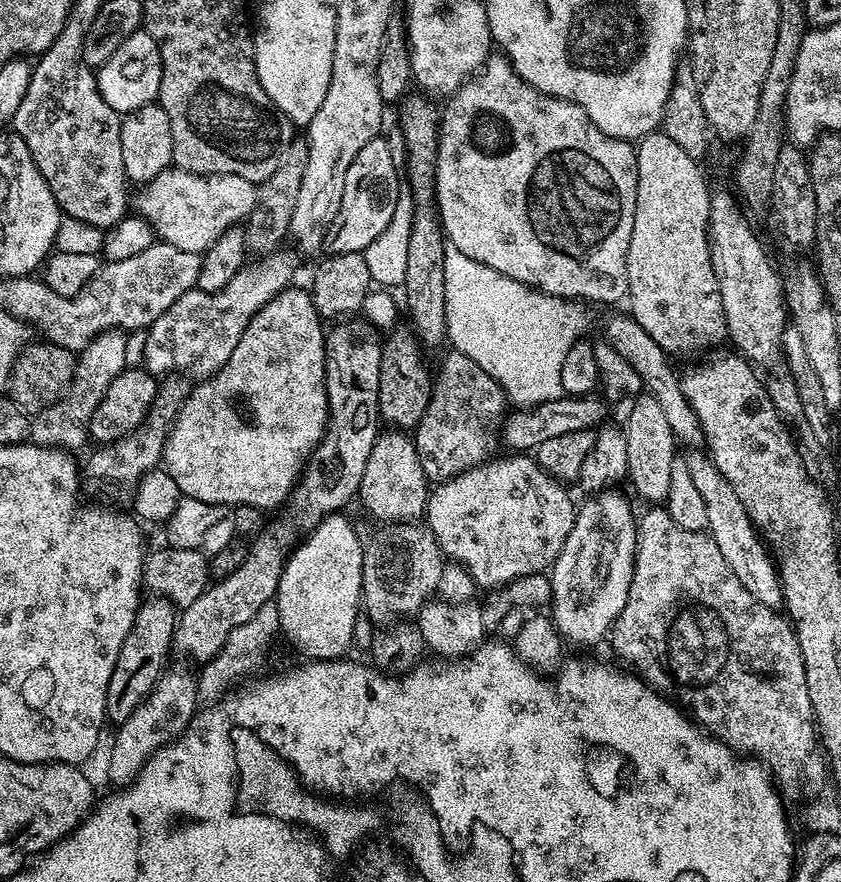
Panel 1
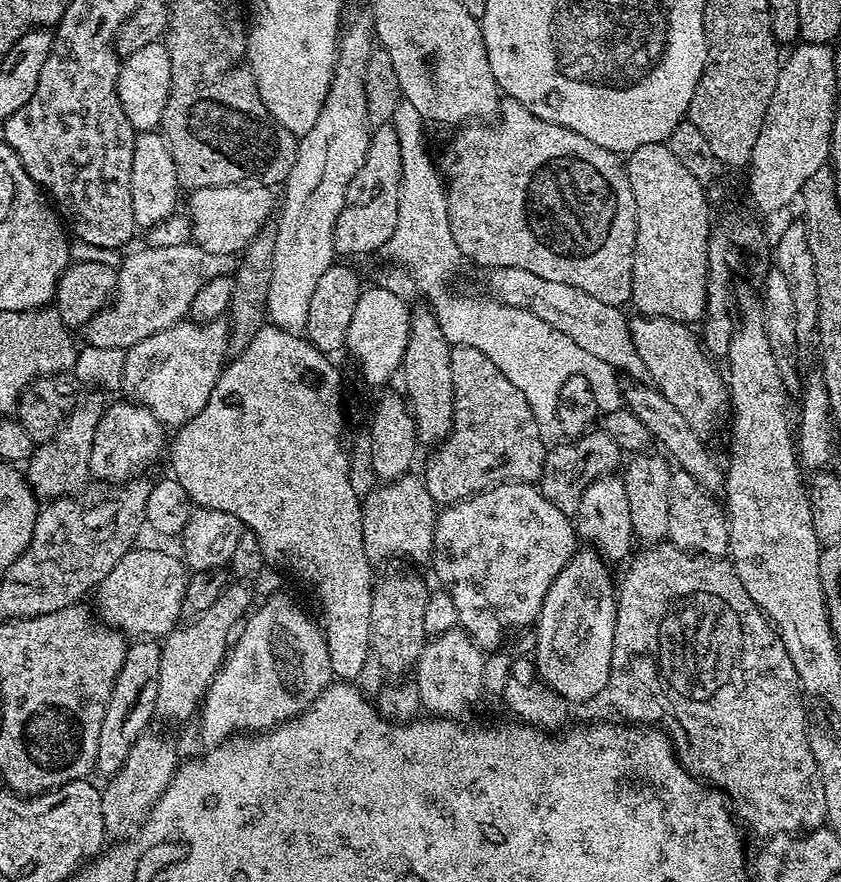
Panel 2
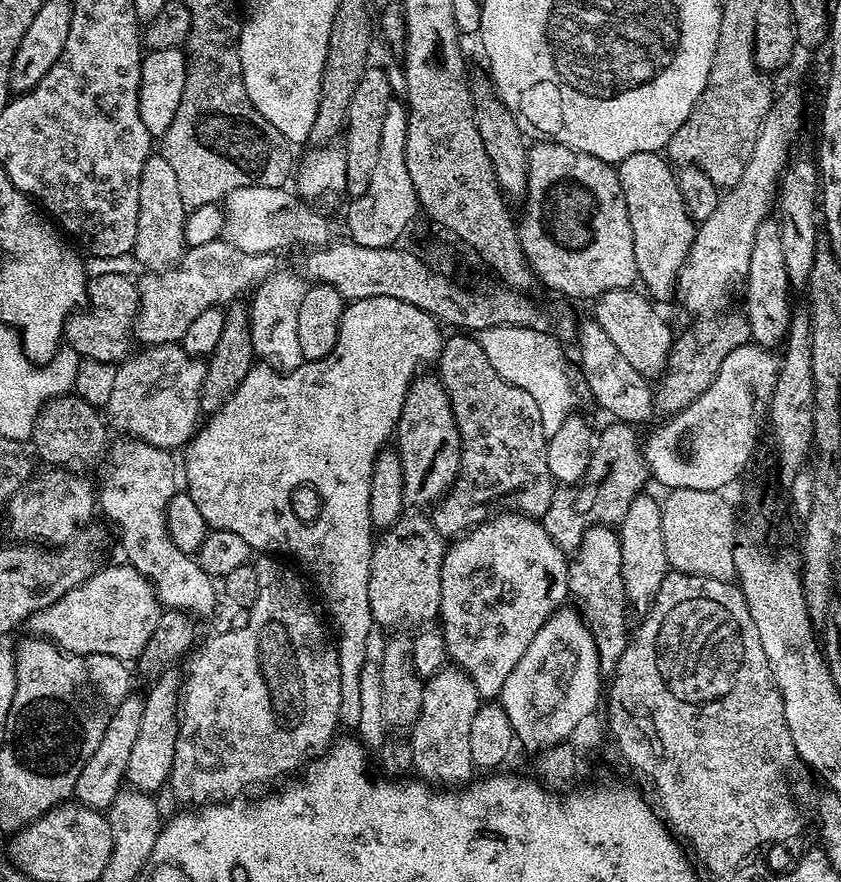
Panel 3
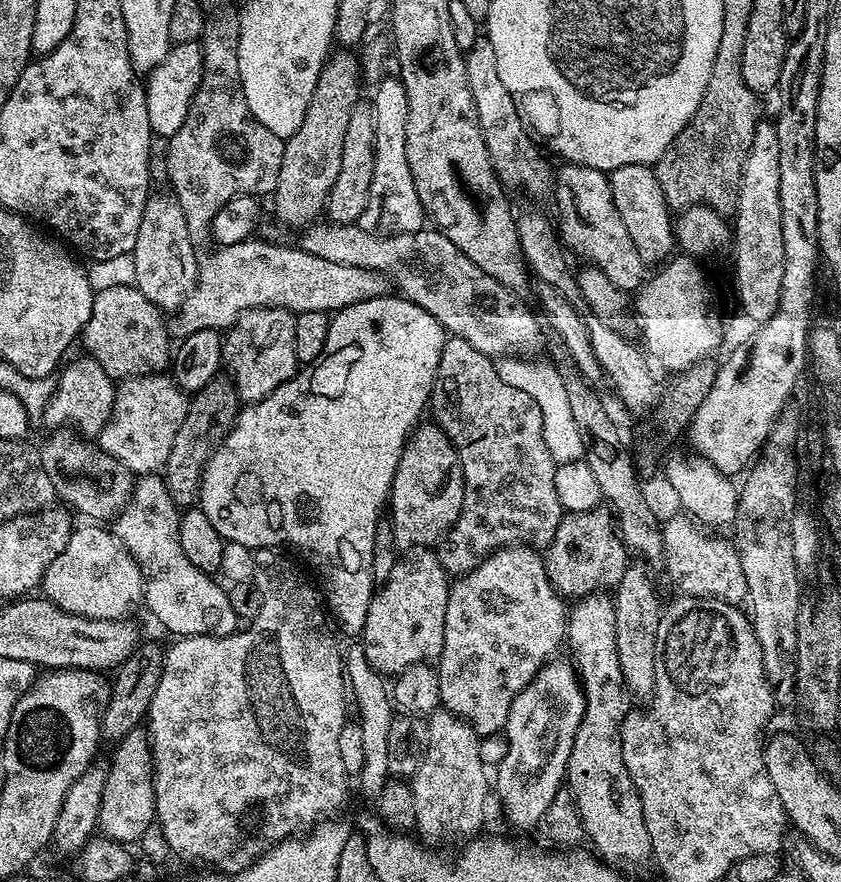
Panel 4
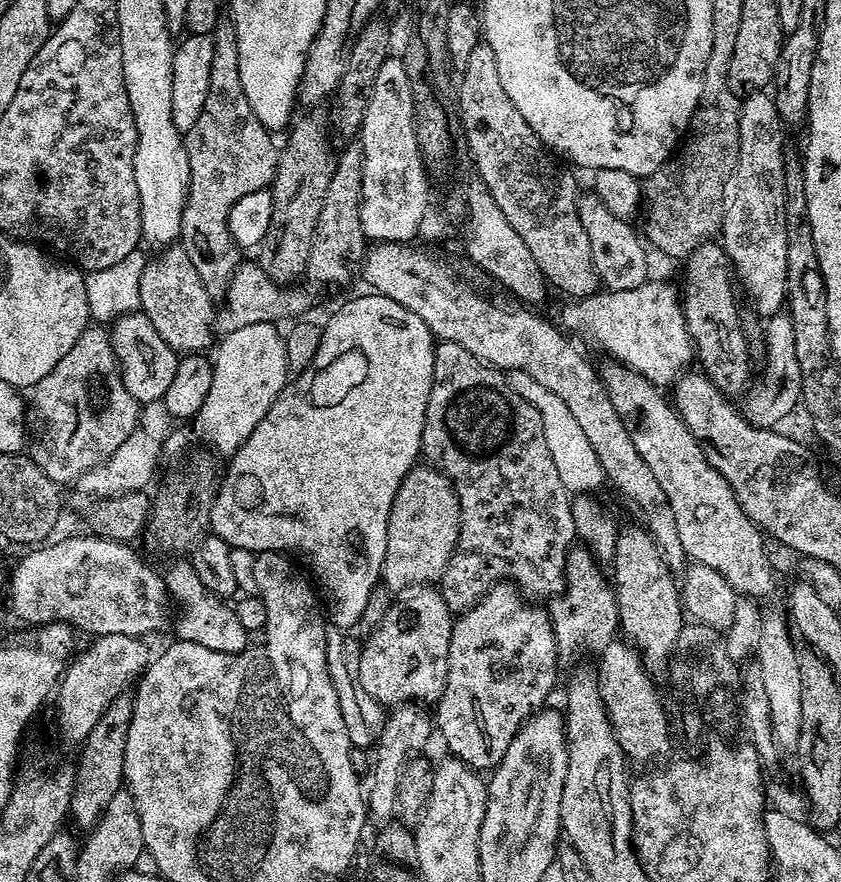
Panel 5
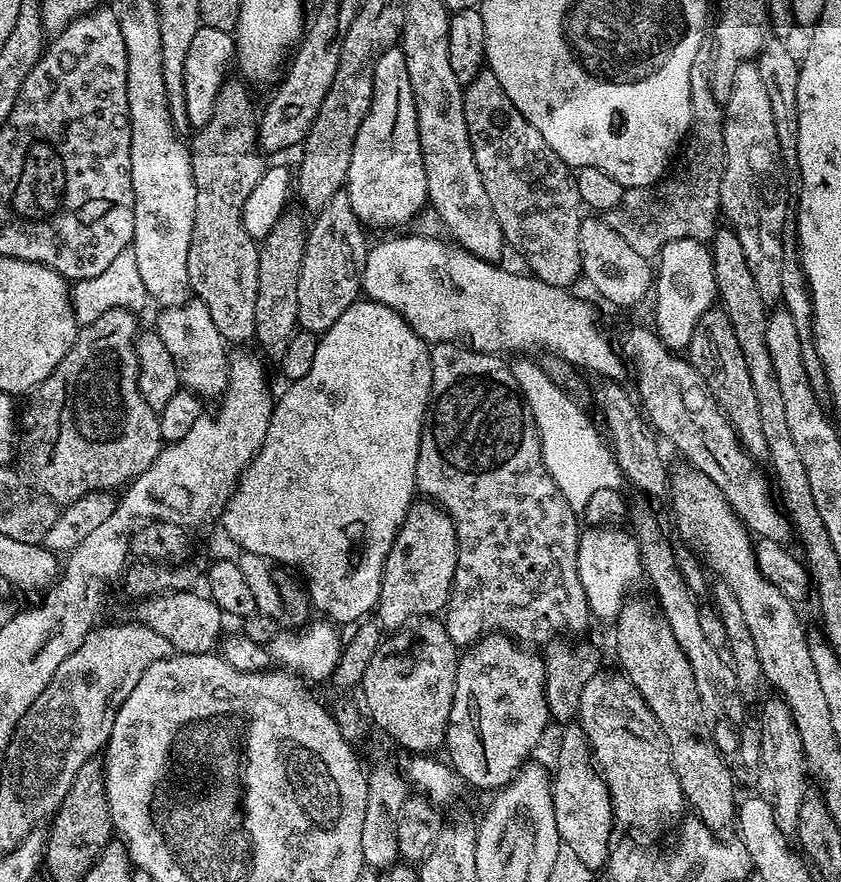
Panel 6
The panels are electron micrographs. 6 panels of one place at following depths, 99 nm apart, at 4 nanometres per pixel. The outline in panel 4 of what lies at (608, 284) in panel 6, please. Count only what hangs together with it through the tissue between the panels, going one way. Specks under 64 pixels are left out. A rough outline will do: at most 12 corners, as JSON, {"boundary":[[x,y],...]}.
{"boundary":[[554,172],[558,235],[625,294],[646,265],[614,206],[608,176]]}

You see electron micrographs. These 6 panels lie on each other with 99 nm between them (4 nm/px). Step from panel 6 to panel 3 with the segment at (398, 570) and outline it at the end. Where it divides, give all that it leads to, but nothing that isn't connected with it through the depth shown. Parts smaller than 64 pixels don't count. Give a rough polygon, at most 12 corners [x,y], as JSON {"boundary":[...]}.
{"boundary":[[417,375],[396,423],[405,501],[432,506],[460,473],[439,375]]}

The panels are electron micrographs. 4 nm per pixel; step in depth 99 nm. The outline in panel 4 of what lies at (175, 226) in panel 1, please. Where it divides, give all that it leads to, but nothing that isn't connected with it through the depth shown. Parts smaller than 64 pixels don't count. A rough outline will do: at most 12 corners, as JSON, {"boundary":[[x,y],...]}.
{"boundary":[[313,222],[299,247],[387,277],[474,350],[540,354],[537,313],[425,226]]}

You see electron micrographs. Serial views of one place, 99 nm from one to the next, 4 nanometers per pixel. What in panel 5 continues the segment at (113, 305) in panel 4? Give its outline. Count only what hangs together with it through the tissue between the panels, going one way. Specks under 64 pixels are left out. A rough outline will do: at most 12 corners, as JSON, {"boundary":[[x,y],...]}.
{"boundary":[[143,311],[110,328],[137,404],[163,401],[178,354]]}

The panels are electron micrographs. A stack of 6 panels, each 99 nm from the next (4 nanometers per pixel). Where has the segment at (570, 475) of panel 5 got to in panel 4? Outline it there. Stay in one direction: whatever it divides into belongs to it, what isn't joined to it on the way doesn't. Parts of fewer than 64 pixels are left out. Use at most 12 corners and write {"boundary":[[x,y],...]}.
{"boundary":[[503,357],[502,382],[542,410],[542,438],[558,466],[583,461],[566,386],[540,358]]}

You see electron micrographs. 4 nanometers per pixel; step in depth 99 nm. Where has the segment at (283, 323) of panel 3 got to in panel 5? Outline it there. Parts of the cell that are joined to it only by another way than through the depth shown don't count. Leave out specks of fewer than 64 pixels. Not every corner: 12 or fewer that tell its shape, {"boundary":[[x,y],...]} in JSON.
{"boundary":[[275,323],[215,345],[194,427],[231,457],[290,383]]}

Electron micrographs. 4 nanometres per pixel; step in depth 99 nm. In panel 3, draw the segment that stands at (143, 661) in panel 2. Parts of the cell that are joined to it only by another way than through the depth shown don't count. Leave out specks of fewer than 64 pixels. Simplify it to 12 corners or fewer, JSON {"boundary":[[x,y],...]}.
{"boundary":[[144,696],[118,706],[72,788],[75,803],[112,805],[126,784]]}

